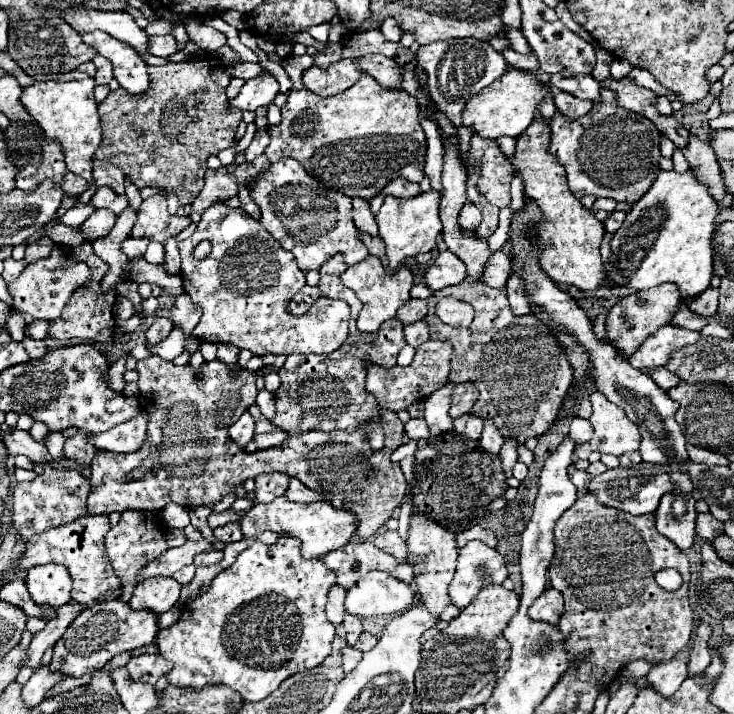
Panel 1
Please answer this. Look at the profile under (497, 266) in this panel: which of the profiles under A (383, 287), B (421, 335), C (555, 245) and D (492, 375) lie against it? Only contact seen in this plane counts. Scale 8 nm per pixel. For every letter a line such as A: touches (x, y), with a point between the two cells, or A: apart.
A: apart
B: apart
C: apart
D: touches (491, 286)

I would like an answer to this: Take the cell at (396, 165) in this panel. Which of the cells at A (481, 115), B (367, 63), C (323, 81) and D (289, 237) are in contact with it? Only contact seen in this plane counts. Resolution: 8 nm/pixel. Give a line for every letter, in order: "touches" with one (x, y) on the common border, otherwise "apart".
A: apart
B: touches (379, 82)
C: touches (320, 95)
D: touches (313, 177)

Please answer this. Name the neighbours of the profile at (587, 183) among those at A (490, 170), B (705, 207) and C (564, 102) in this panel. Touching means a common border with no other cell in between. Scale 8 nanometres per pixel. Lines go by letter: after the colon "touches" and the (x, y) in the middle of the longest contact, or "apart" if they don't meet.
A: apart
B: touches (648, 189)
C: touches (567, 118)

